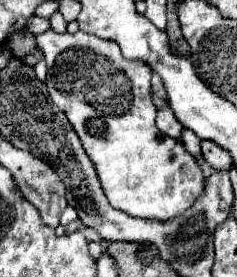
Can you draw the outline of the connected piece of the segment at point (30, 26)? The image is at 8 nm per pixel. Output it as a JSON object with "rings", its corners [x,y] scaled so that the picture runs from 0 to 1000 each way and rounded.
{"rings":[[[131,61],[122,83],[114,83],[114,112],[131,112],[139,126],[165,126],[165,119],[190,119],[207,105],[207,69],[173,69],[173,61]]]}

